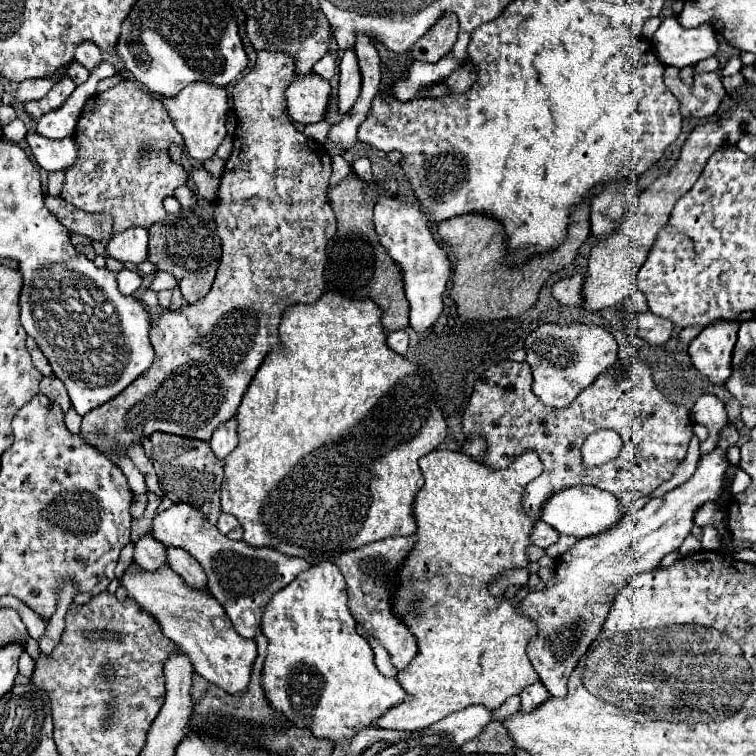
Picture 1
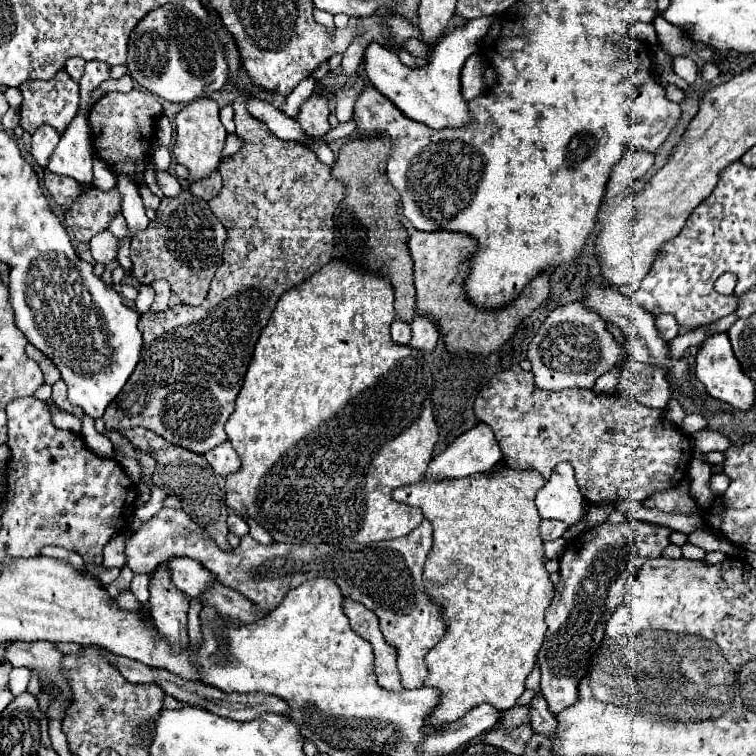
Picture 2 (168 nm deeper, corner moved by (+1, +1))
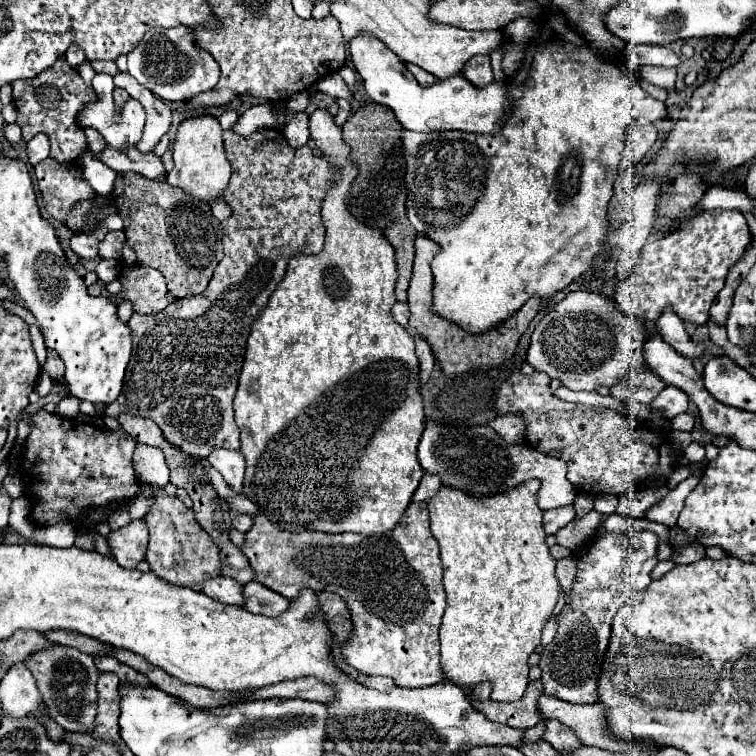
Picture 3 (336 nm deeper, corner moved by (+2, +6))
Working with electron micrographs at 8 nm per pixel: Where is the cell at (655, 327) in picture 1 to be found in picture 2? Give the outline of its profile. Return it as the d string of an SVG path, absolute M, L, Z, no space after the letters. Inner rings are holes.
M659 314L659 316L655 318L655 326L657 326L657 330L659 330L659 336L661 336L665 342L673 340L673 338L677 336L677 332L679 332L679 324L677 324L677 320L675 320L671 314Z

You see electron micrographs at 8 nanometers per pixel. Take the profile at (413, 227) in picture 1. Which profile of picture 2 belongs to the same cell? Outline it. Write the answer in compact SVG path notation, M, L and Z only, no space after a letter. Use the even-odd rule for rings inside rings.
M417 314L411 322L411 346L417 350L425 350L431 352L437 344L439 332L437 332L437 324L433 316L425 316L425 314Z

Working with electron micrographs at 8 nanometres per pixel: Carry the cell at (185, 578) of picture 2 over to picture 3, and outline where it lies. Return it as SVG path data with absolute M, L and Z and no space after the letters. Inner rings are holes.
M218 575L218 579L208 579L208 583L204 583L204 595L224 605L238 605L238 607L246 605L246 599L242 595L242 585L222 575Z

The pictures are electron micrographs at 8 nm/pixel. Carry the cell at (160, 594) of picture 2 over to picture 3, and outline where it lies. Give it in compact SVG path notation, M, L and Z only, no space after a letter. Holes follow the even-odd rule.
M148 487L146 493L154 497L154 505L142 517L150 531L150 543L146 561L150 569L164 581L184 585L195 591L202 591L203 583L210 577L220 575L220 547L200 527L192 509L188 509L176 495L166 495L162 489Z

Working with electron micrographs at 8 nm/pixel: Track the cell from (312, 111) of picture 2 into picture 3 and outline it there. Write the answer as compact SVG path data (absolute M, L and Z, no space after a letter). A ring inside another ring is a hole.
M316 109L310 115L310 135L316 147L322 151L324 157L330 157L328 163L340 171L340 179L328 189L322 201L322 219L326 225L326 241L324 249L318 255L296 255L286 267L284 279L278 283L274 293L268 299L268 305L262 309L262 315L254 319L250 325L250 335L246 343L244 367L240 373L238 391L234 397L234 413L236 425L240 427L240 453L246 459L246 477L244 477L244 491L242 495L248 497L252 503L258 505L260 513L264 513L272 523L280 525L286 531L298 531L300 527L324 533L360 533L360 535L378 535L390 531L404 515L406 507L412 501L412 495L424 475L418 459L416 447L418 439L424 431L424 409L422 409L422 395L418 389L418 363L414 353L414 337L400 325L394 323L390 309L396 303L394 285L396 285L396 261L394 261L394 247L384 239L382 231L376 227L368 227L360 223L348 209L350 201L350 185L352 179L358 175L358 167L348 159L350 147L342 139L342 129L336 127L334 119L324 109Z

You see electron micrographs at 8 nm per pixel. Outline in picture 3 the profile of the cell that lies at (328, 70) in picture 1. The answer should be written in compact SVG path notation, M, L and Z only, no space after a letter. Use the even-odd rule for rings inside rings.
M298 113L286 127L284 127L284 137L288 141L290 147L298 149L304 147L310 139L310 131L308 131L308 115L306 113Z

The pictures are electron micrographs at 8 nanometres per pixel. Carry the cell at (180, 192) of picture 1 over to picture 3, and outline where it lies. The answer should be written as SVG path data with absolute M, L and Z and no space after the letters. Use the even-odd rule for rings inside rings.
M106 145L104 151L94 153L94 159L102 161L104 165L108 165L110 169L114 169L118 173L134 171L134 173L146 175L148 179L158 179L158 177L166 175L160 157L154 153L142 153L142 151L138 151L136 145L130 145L124 149Z

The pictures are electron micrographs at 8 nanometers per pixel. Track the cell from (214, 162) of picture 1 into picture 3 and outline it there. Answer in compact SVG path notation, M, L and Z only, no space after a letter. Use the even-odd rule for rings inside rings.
M218 199L216 203L212 203L210 207L212 207L212 213L214 213L214 215L216 215L220 221L228 219L228 217L230 217L230 213L232 213L230 205L226 205L226 201L222 201L222 199Z

